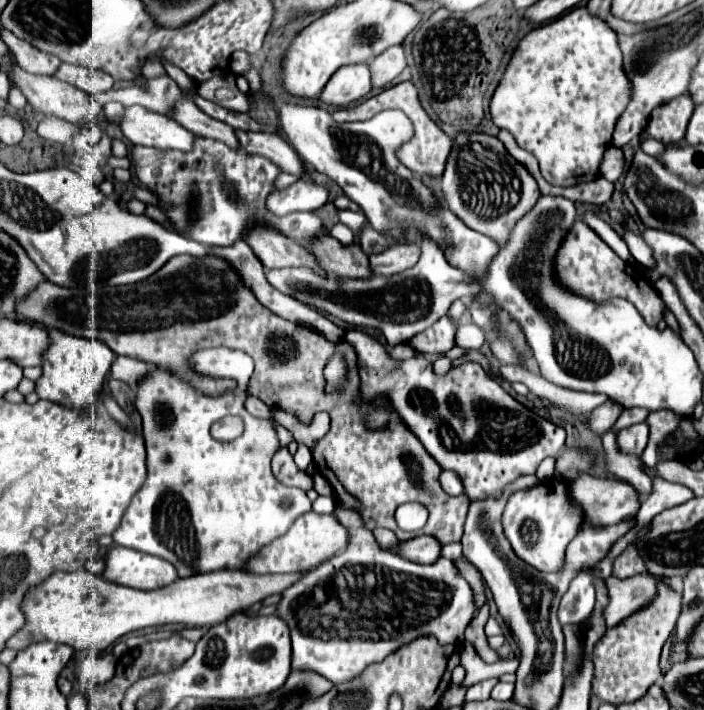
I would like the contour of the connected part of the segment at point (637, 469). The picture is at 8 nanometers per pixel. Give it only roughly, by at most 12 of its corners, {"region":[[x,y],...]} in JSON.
{"region":[[607,434],[607,468],[647,498],[651,478],[637,454],[623,452]]}

